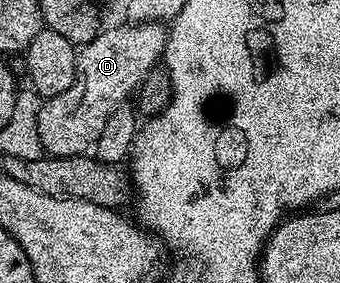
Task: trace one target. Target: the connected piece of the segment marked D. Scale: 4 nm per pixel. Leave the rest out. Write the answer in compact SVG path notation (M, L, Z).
M159 21L132 22L127 25L107 27L92 42L83 45L77 51L76 75L72 86L64 90L64 94L49 97L41 105L38 114L39 138L45 155L80 156L89 153L97 145L100 130L104 130L104 122L112 118L112 110L127 103L137 93L139 85L151 69L157 67L165 53L167 29Z

